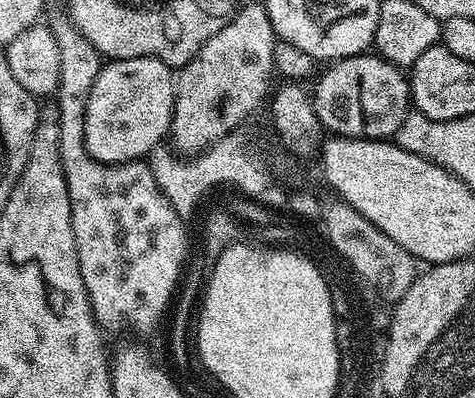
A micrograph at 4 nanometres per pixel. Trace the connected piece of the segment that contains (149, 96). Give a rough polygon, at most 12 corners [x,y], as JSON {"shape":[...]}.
{"shape":[[159,58],[107,61],[84,144],[101,162],[163,145],[176,78]]}

